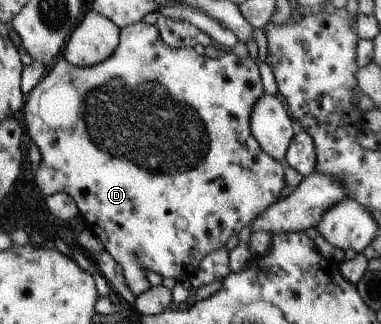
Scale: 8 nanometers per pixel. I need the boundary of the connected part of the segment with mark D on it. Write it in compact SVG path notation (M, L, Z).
M137 21L119 31L117 47L102 63L77 68L59 59L27 94L19 115L25 135L41 155L33 177L37 188L43 196L62 192L73 199L85 227L99 239L104 251L121 267L127 288L135 298L148 289L145 276L147 271L159 274L161 278L171 278L175 282L188 280L207 253L224 247L231 235L238 235L247 223L254 222L269 205L276 203L279 191L286 186L283 179L285 166L263 153L251 136L251 107L255 107L255 101L264 92L258 65L250 58L239 59L233 53L224 53L217 59L209 59L205 55L197 55L191 47L170 49L162 43L155 25Z

